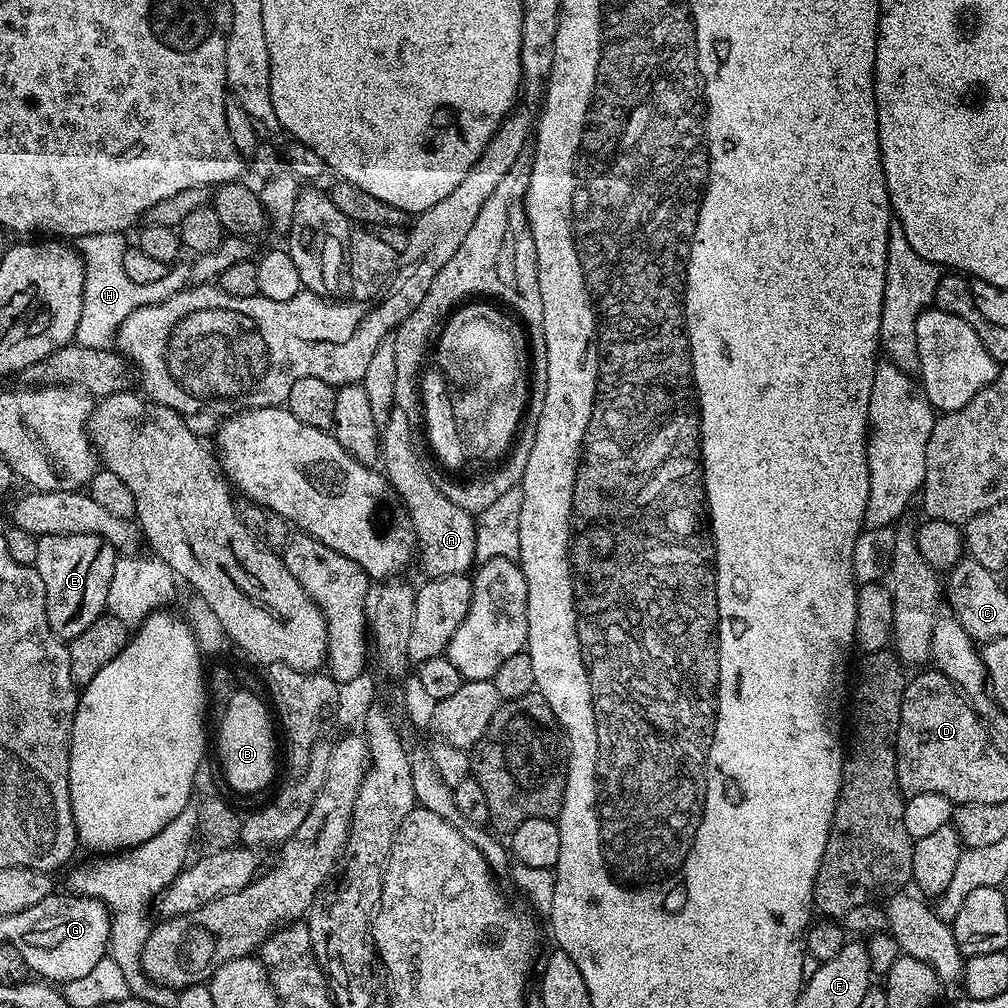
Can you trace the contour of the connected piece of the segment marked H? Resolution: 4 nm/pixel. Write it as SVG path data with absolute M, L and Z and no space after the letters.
M118 232L110 234L90 234L79 237L74 247L84 261L84 305L78 322L75 343L82 347L105 348L116 339L116 331L126 322L134 310L147 304L157 304L167 296L173 296L185 287L180 276L167 280L165 275L156 278L153 284L139 284L128 277L128 268L124 265L124 239Z

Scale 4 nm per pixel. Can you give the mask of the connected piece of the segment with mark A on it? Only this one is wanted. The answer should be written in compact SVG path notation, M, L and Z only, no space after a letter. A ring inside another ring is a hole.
M393 408L390 418L380 428L380 460L382 471L388 477L403 511L416 533L418 564L424 567L424 576L465 575L477 563L475 536L477 521L473 513L454 506L446 494L438 490L428 477L429 469L420 461L416 448L412 445L413 425L408 423L406 414L400 408ZM472 564L472 565L471 565ZM468 567L470 567L468 569Z

